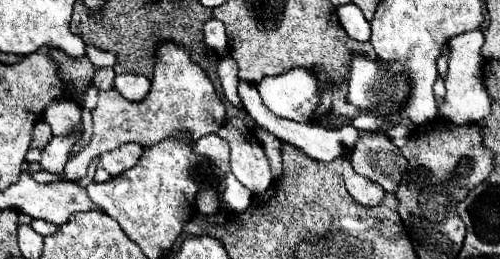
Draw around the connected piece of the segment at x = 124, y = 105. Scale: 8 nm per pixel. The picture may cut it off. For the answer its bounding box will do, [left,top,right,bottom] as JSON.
[33,45,227,183]

